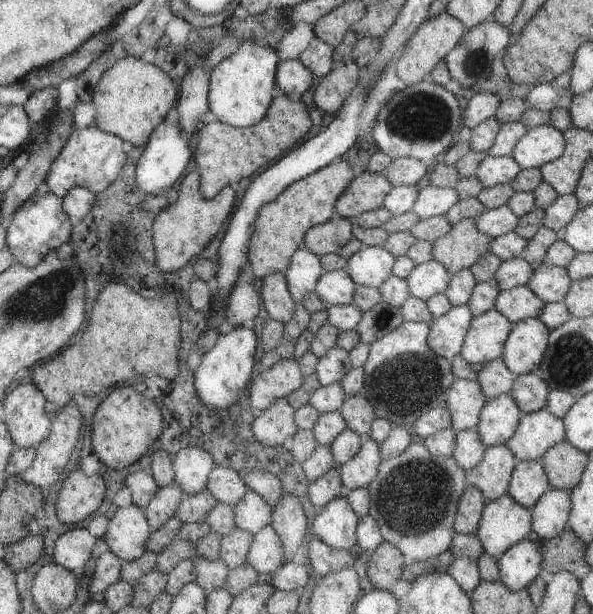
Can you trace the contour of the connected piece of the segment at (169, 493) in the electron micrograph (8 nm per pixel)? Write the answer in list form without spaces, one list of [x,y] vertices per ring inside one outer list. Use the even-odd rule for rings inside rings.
[[[176,483],[158,488],[154,497],[150,499],[150,503],[143,507],[143,514],[150,531],[158,529],[173,516],[174,510],[183,496],[184,493]]]

